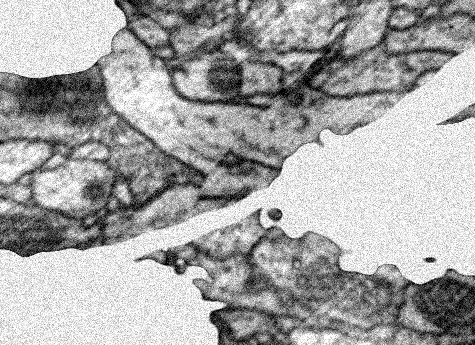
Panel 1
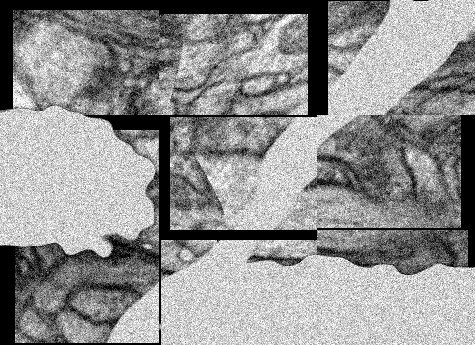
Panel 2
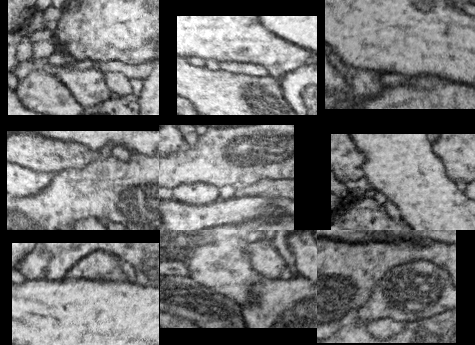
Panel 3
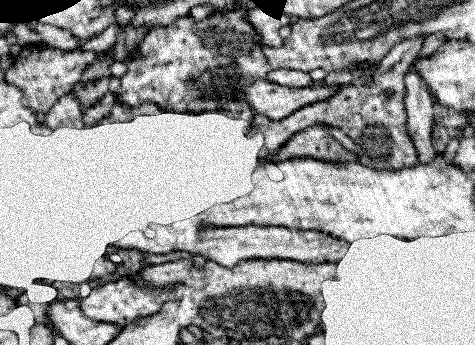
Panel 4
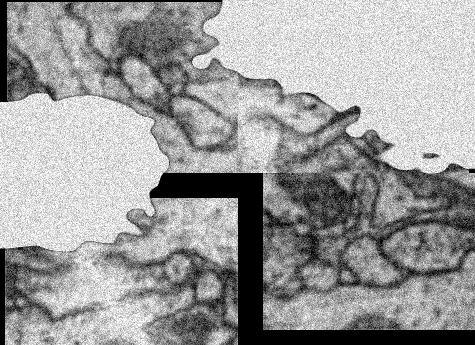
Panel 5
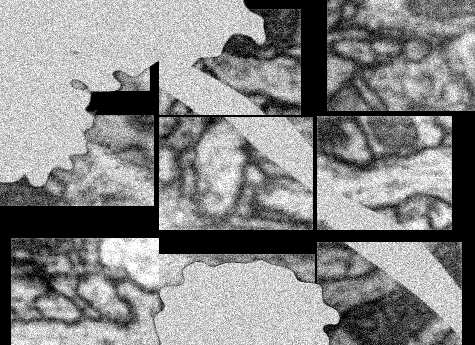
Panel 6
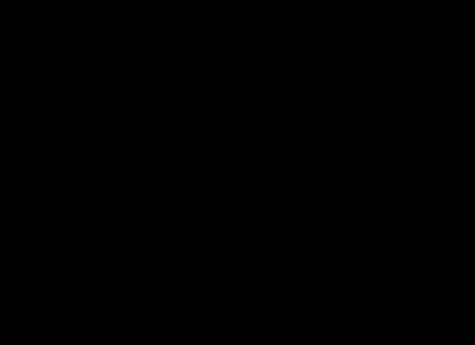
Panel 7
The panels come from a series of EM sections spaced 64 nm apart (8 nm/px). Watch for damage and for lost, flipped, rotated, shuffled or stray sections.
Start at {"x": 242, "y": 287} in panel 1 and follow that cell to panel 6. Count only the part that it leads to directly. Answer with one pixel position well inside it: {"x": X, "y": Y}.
{"x": 101, "y": 293}

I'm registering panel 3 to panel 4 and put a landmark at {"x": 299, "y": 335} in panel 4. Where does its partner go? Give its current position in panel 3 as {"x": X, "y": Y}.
{"x": 351, "y": 324}

